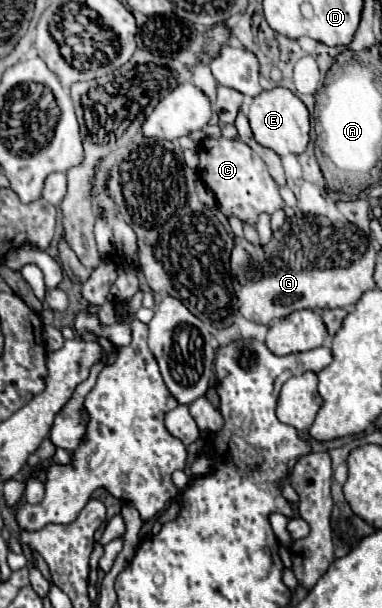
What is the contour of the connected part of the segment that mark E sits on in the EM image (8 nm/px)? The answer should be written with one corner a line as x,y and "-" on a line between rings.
272,88
272,90
264,90
258,96
254,96
254,100
248,108
248,120
250,120
254,140
260,146
274,150
278,156
284,156
286,152
302,154
310,142
308,108
288,88

